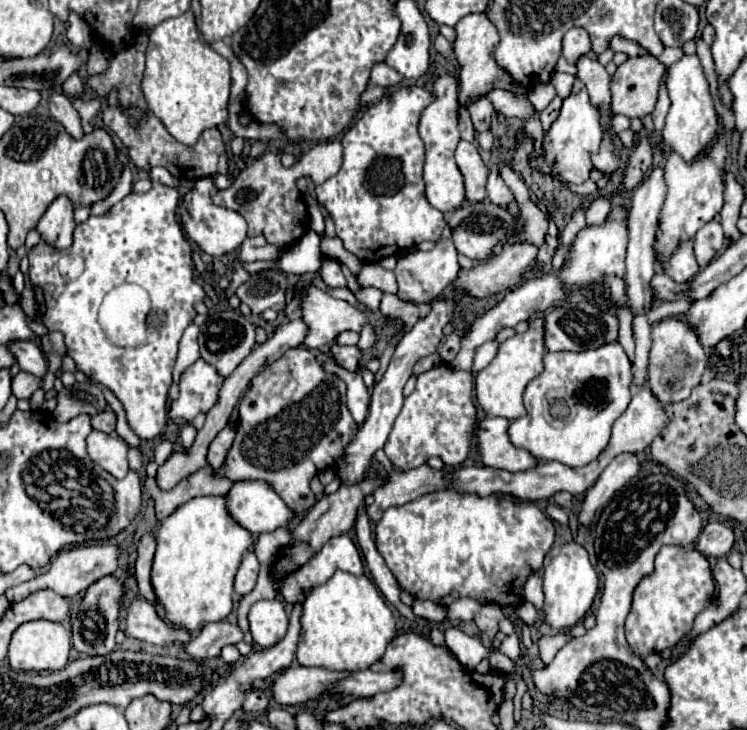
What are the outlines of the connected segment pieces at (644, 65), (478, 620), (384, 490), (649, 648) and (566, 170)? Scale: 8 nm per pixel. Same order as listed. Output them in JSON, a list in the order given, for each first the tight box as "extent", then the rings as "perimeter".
[{"extent":[610,55,666,119],"perimeter":[[[652,55],[630,57],[616,69],[610,79],[610,111],[614,115],[626,115],[630,119],[652,113],[664,71],[666,67]]]},{"extent":[474,605,504,639],"perimeter":[[[484,605],[478,613],[476,613],[476,617],[474,617],[474,623],[478,625],[478,629],[484,633],[484,635],[488,635],[490,639],[496,635],[496,631],[498,631],[498,621],[502,619],[504,615],[502,615],[502,611],[500,611],[500,607],[498,605]]]},{"extent":[368,449,448,523],"perimeter":[[[383,449],[378,450],[374,457],[384,465],[388,479],[382,487],[374,491],[374,503],[368,507],[368,519],[372,523],[376,523],[388,507],[398,507],[412,499],[418,499],[424,493],[448,487],[448,481],[442,477],[442,471],[434,471],[428,465],[410,471],[396,471]]]},{"extent":[626,545,716,657],"perimeter":[[[664,545],[656,555],[654,571],[640,579],[632,595],[632,609],[626,619],[626,639],[630,647],[646,657],[676,647],[692,629],[694,617],[708,605],[716,583],[708,559],[694,547]]]},{"extent":[528,89,604,185],"perimeter":[[[582,89],[578,95],[570,95],[564,99],[556,121],[544,133],[540,151],[534,149],[528,155],[528,165],[530,165],[530,169],[540,171],[542,175],[560,177],[566,183],[580,185],[580,183],[588,181],[590,171],[594,169],[592,155],[596,155],[600,149],[602,133],[604,133],[604,129],[600,125],[600,113],[594,105],[590,105],[588,93]]]}]

